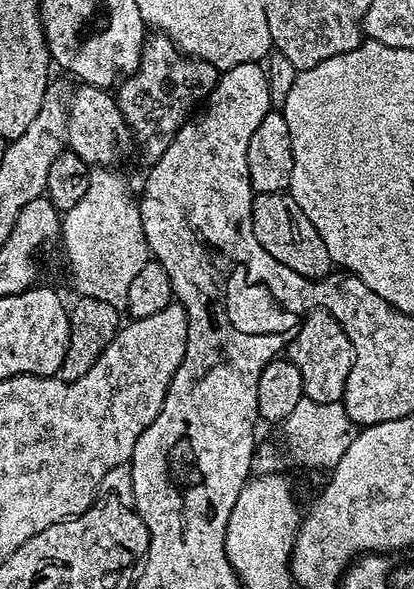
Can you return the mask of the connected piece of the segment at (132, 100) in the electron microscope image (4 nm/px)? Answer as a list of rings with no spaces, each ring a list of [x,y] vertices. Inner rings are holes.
[[[155,32],[144,41],[139,69],[119,83],[117,101],[130,137],[148,158],[148,163],[155,163],[165,148],[173,144],[173,136],[177,136],[187,119],[196,113],[200,103],[213,92],[219,83],[219,76],[220,71],[213,64],[184,54],[175,41],[165,34]]]

